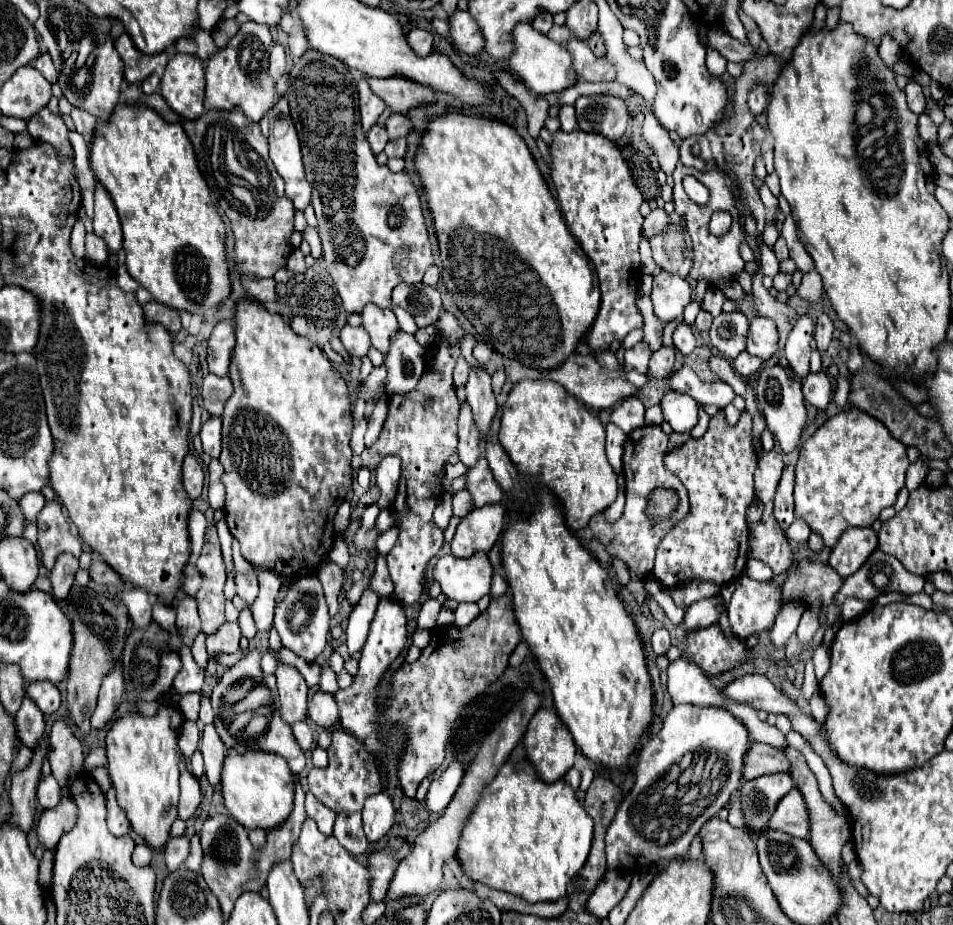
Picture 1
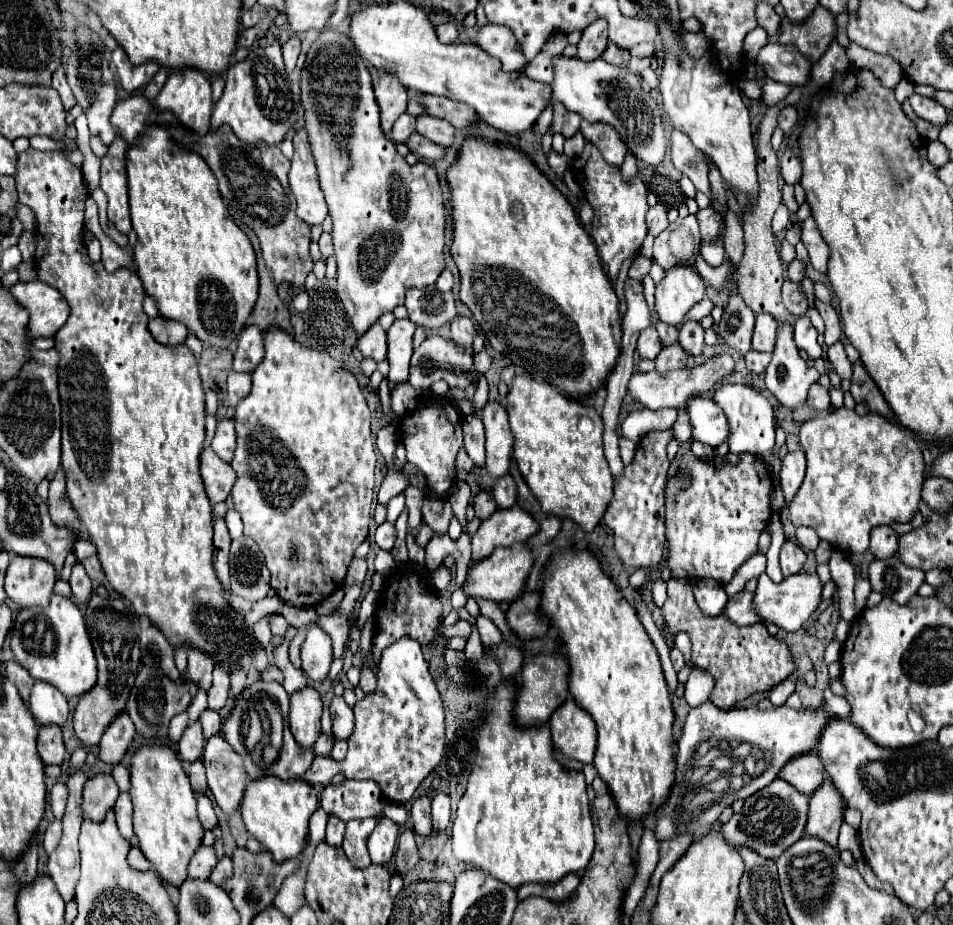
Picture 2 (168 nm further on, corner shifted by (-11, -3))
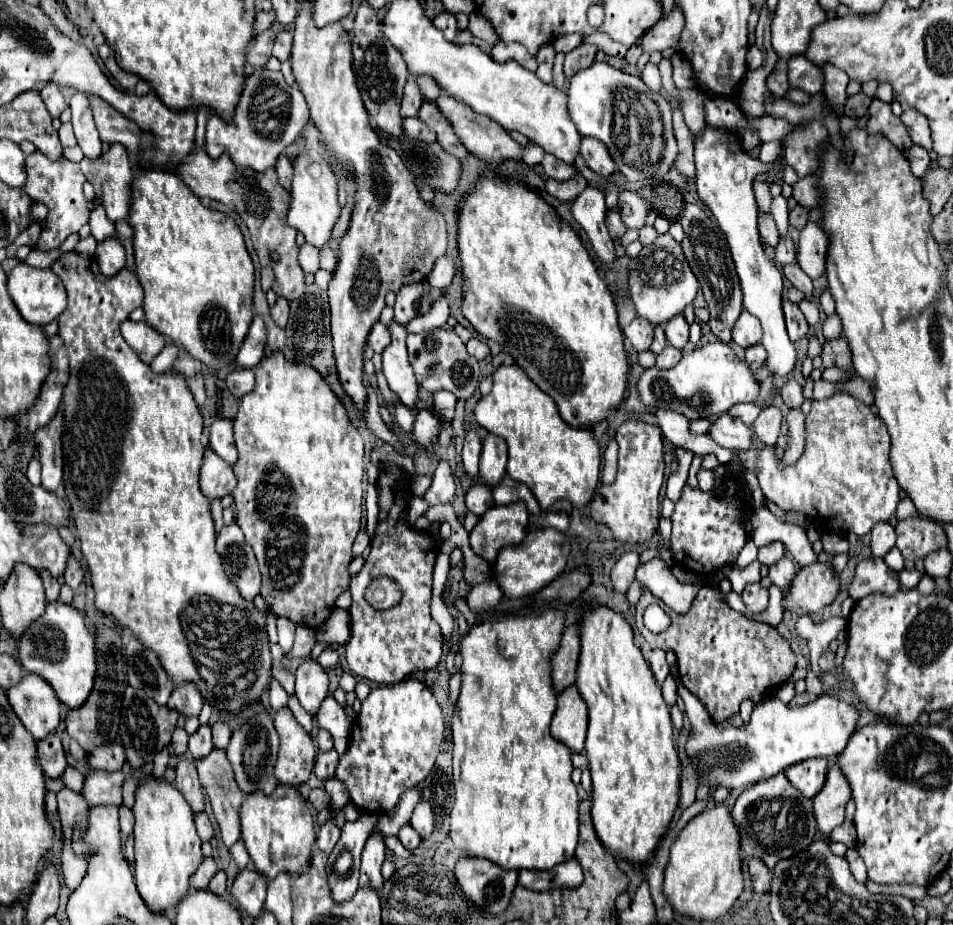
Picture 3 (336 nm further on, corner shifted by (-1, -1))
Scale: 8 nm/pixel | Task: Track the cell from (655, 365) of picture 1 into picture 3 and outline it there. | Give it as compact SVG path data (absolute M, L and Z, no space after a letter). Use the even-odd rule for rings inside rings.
M667 346L659 356L657 356L657 368L671 368L671 366L675 366L679 360L681 360L681 350L677 350L677 348L673 348L673 346Z

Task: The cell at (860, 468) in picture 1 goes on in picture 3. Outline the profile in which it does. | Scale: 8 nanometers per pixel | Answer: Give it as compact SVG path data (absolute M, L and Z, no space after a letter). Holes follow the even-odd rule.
M837 392L825 400L813 400L813 406L811 406L811 412L807 414L807 444L805 444L805 452L801 454L801 458L795 462L795 464L781 464L778 462L778 457L775 454L773 446L766 446L759 454L757 454L757 462L755 462L755 474L759 478L759 484L763 488L763 494L767 500L773 500L781 510L785 512L803 512L819 530L835 530L835 532L853 532L857 536L865 536L867 532L871 532L871 528L877 524L877 522L887 522L893 514L895 514L895 508L897 508L897 502L899 502L899 484L897 484L897 478L893 474L893 468L891 468L891 460L889 460L889 434L887 434L887 428L885 424L881 422L881 418L877 414L871 412L869 406L865 406L863 402L859 402L857 398L853 398L851 394L847 392Z

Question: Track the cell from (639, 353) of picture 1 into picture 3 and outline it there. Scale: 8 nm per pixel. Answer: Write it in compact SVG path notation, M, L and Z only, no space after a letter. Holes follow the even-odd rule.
M635 318L625 330L625 338L627 342L637 350L637 352L643 352L643 350L649 350L651 342L653 342L653 332L655 332L655 326L645 320L645 318Z

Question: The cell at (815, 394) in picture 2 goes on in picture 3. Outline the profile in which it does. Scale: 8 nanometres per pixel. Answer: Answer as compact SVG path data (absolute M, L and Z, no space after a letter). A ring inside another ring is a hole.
M789 380L783 388L781 388L781 400L789 406L789 408L799 408L803 404L803 388L799 382Z

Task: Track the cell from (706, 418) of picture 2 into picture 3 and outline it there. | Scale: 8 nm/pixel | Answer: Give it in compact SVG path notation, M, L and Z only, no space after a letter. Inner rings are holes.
M721 414L709 430L709 436L723 448L745 452L753 444L753 432L741 420L731 418L729 414Z

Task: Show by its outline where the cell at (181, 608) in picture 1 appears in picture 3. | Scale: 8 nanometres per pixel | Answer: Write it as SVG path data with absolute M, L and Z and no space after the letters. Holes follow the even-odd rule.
M179 684L179 686L175 686L167 706L169 706L169 710L175 710L177 714L189 718L189 716L199 716L203 700L193 684Z

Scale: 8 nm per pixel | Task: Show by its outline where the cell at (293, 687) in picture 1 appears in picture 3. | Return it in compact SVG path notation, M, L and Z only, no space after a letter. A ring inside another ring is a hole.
M289 708L277 710L273 716L273 724L281 740L275 764L275 778L283 786L301 786L309 780L313 772L317 748Z

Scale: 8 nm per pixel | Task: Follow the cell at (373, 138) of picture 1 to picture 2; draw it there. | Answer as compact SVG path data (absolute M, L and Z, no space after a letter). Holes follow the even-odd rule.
M401 114L401 116L397 118L397 122L393 124L391 140L393 140L393 144L401 144L401 142L405 142L413 132L415 132L415 118L409 116L409 114Z

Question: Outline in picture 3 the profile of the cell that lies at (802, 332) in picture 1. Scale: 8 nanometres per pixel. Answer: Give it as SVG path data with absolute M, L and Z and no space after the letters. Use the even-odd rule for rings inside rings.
M783 298L783 314L785 314L785 324L787 324L787 334L789 334L789 340L791 342L797 342L801 338L805 338L807 334L807 322L805 322L805 316L801 314L799 306L789 302L787 298Z

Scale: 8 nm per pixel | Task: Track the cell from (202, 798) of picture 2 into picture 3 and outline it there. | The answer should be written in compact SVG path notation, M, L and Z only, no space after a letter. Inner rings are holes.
M201 812L201 816L195 816L195 824L197 824L197 832L199 832L201 840L203 840L203 842L209 842L215 832L213 832L213 826L211 826L207 814Z

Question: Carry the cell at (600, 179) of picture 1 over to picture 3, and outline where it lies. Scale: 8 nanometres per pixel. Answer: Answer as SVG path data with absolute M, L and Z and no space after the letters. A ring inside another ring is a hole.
M613 208L613 210L609 210L607 212L607 228L609 228L609 234L611 236L623 236L623 232L627 230L627 226L623 224L623 220L621 220L621 216L617 214L617 208Z

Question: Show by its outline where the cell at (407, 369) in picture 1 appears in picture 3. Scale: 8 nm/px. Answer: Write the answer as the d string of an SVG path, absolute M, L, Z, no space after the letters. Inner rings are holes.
M437 328L419 334L407 334L407 348L409 348L409 362L415 370L417 382L421 388L429 392L449 390L459 400L469 400L479 386L479 362L477 358L469 356L465 344L453 330Z

